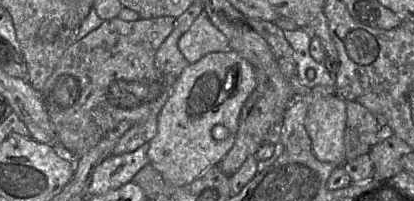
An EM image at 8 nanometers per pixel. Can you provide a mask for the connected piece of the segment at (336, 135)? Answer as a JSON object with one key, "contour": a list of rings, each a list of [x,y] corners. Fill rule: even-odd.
{"contour":[[[338,95],[324,96],[310,103],[305,129],[311,140],[311,150],[319,161],[338,167],[345,163],[346,121],[346,101]]]}

